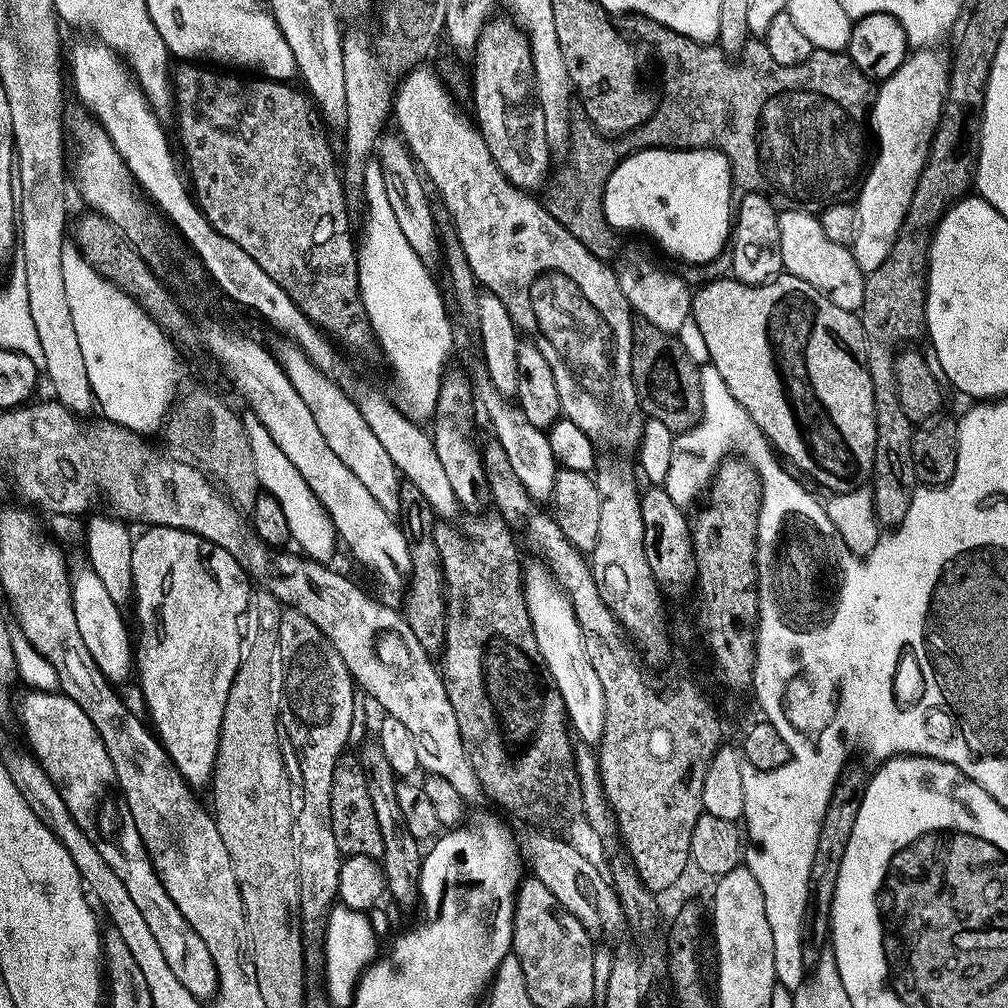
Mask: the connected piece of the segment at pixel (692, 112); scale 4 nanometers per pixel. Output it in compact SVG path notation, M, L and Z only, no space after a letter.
M633 12L625 15L623 20L623 31L641 45L649 44L656 51L664 71L664 97L659 97L655 112L634 132L624 133L637 150L715 148L728 159L732 183L741 193L761 192L769 198L781 196L792 206L827 206L849 199L848 191L852 183L854 188L861 179L865 167L864 131L867 133L870 128L874 84L865 72L858 70L847 51L831 52L818 48L812 51L806 62L782 66L770 58L768 47L760 38L749 39L742 55L733 58L719 43L702 45L662 26L662 22L654 22L649 16Z

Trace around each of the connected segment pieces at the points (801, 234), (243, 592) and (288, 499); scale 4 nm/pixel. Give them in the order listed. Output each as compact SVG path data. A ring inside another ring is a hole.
M786 210L780 212L778 230L782 238L782 262L784 272L789 276L802 278L802 282L810 282L824 296L834 302L834 306L842 306L842 310L856 312L864 304L864 282L866 274L858 266L851 247L847 244L832 242L826 238L826 230L822 230L819 219L811 216L808 210Z
M157 524L145 527L143 531L132 542L134 600L146 611L156 612L160 636L144 636L140 645L139 642L135 645L134 676L140 679L140 692L148 707L147 719L168 759L189 785L207 785L212 779L212 769L216 767L226 698L240 668L244 647L240 619L250 608L250 591L244 581L246 572L241 561L226 549L218 548L206 538L186 529Z
M247 408L243 409L240 415L243 426L245 426L250 450L252 450L253 468L259 487L267 495L275 497L282 508L290 529L289 539L294 544L296 542L299 548L308 555L305 557L308 557L311 561L329 563L336 550L336 544L338 548L338 537L336 535L336 527L333 526L328 512L318 502L314 492L306 485L302 474L298 473L294 464L274 444L270 432L258 420L257 415Z

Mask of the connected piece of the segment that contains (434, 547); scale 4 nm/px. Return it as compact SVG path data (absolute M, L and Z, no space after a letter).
M418 494L405 499L402 504L402 527L408 537L410 550L410 566L412 575L409 577L406 592L408 601L402 607L402 615L408 621L410 630L422 642L422 646L429 654L436 654L444 647L444 626L448 622L448 596L446 595L446 581L444 579L444 565L440 563L440 551L436 541L438 517L432 508Z

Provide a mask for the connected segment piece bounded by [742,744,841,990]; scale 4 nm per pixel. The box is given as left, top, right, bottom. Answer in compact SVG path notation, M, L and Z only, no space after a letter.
M788 744L788 755L788 760L774 770L760 772L757 768L744 768L742 824L748 827L748 840L746 836L742 860L750 870L750 874L758 878L758 886L762 886L762 898L766 902L766 919L770 921L770 934L774 934L776 983L795 990L806 980L806 969L802 962L802 918L806 914L810 866L814 862L826 806L830 802L836 779L840 777L841 772L816 772L816 748L796 748L796 744Z

